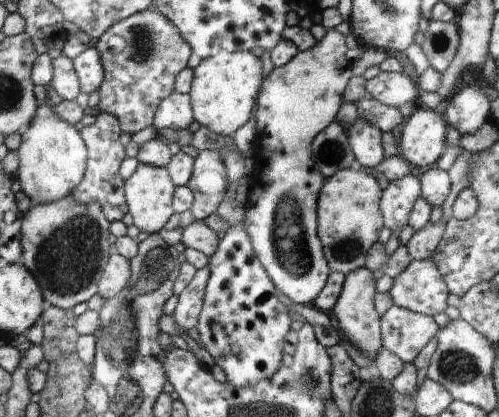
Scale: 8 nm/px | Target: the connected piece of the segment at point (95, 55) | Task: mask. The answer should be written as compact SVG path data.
M91 47L74 59L77 73L80 75L82 91L89 95L100 91L106 80L106 66L102 53L96 47Z

